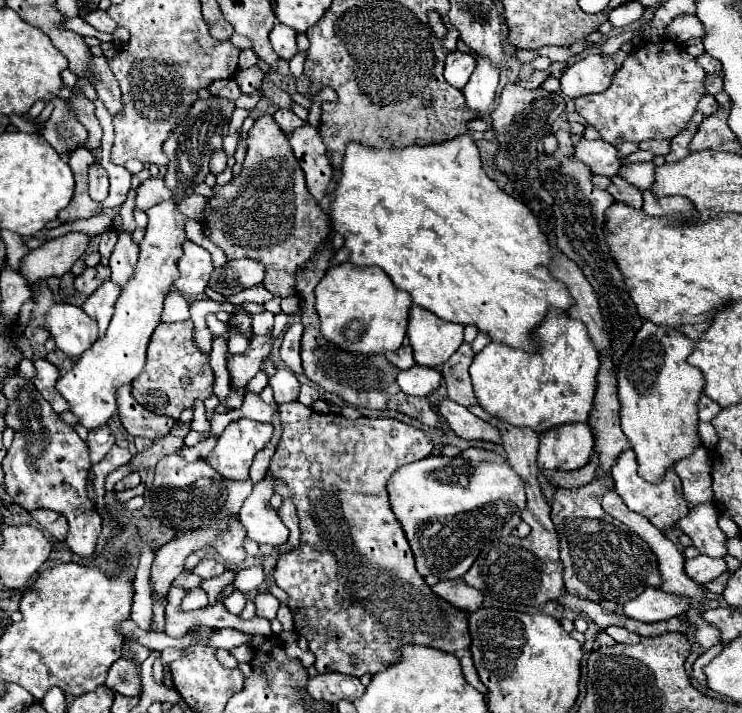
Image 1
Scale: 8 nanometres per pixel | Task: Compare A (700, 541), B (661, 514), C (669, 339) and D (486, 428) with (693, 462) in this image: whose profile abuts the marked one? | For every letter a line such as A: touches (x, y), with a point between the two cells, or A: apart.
A: touches (700, 503)
B: touches (681, 486)
C: touches (687, 456)
D: apart

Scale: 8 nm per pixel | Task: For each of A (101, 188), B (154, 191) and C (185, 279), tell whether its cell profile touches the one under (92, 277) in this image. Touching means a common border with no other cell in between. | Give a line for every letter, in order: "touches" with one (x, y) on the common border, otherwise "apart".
A: apart
B: apart
C: apart

